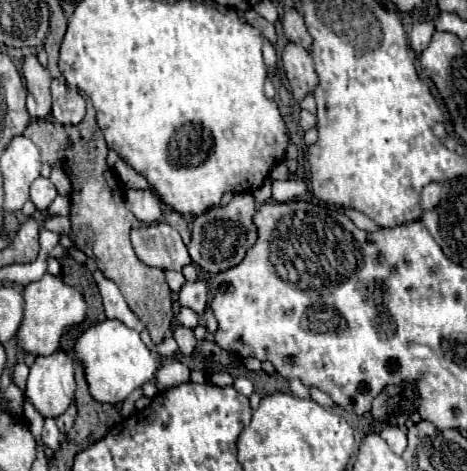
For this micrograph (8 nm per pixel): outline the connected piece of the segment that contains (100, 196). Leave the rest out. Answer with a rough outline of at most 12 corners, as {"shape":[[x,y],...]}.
{"shape":[[87,101],[79,125],[25,135],[73,183],[75,245],[161,343],[173,319],[163,271],[131,247],[135,217],[105,163]]}

